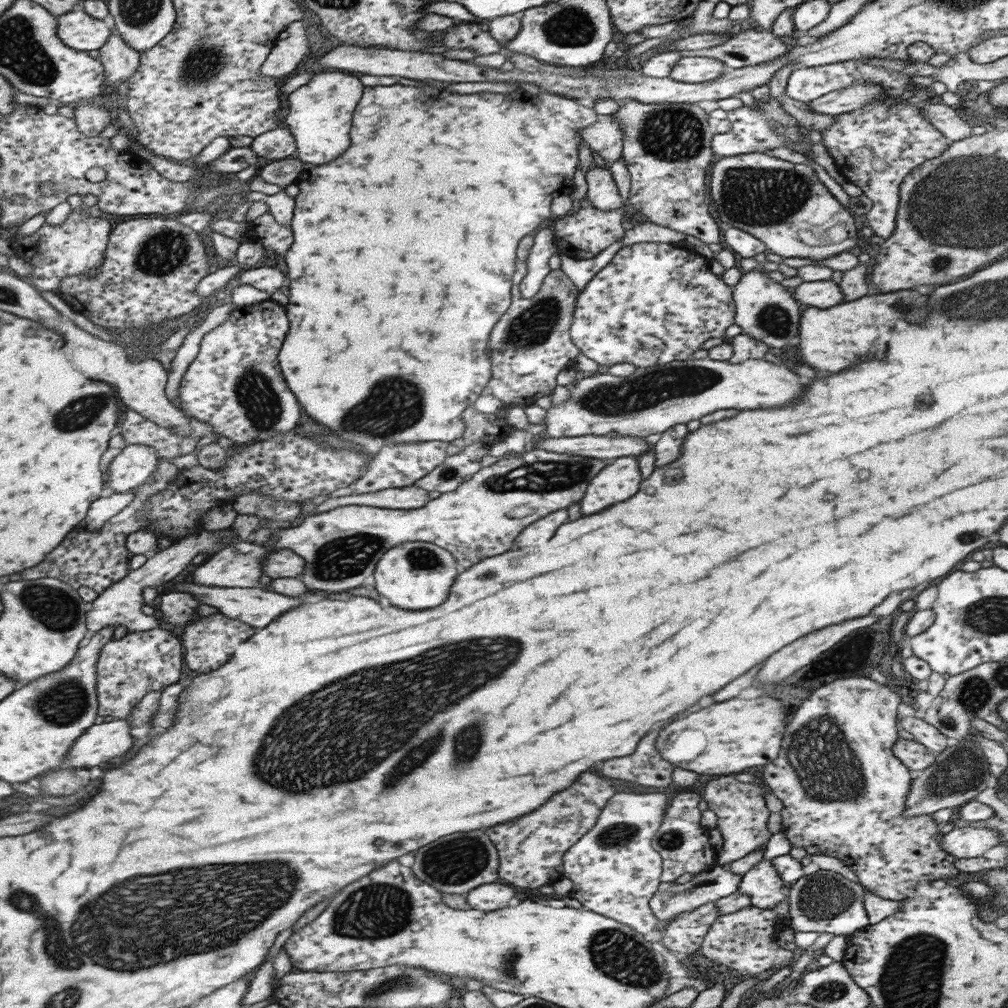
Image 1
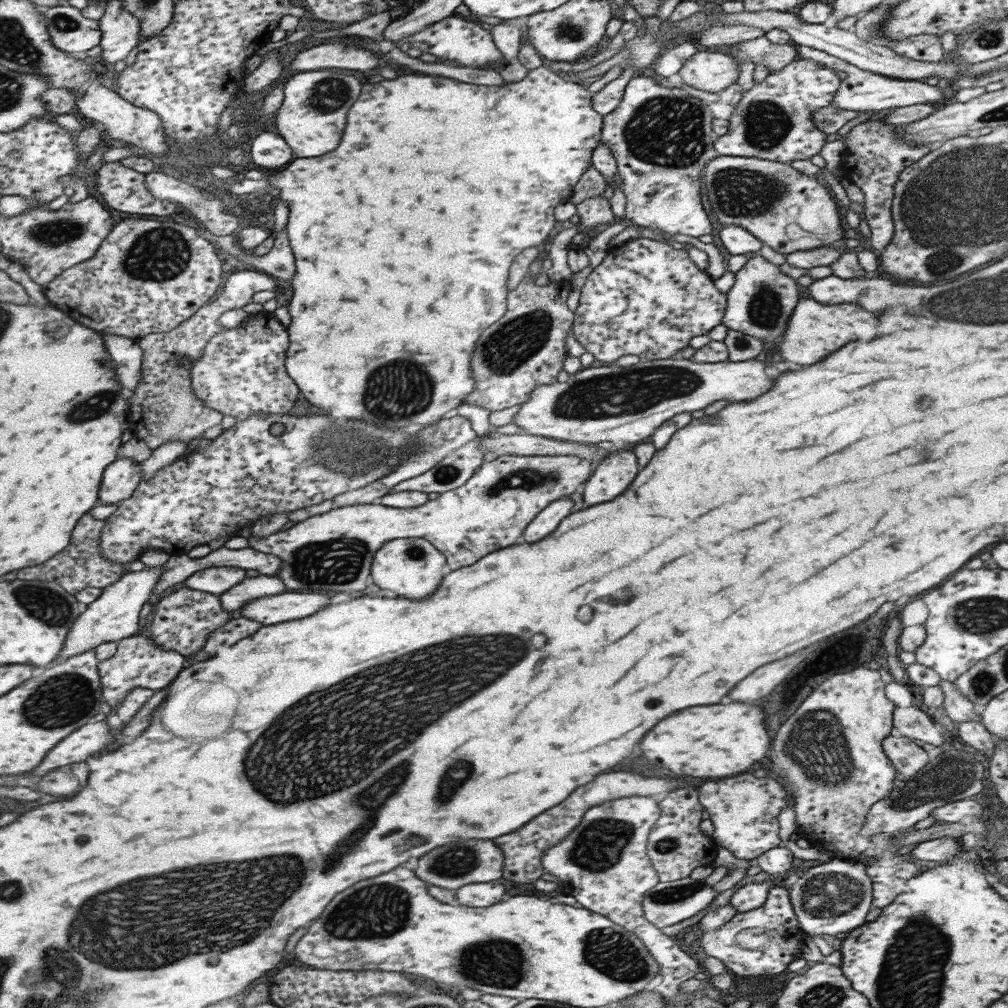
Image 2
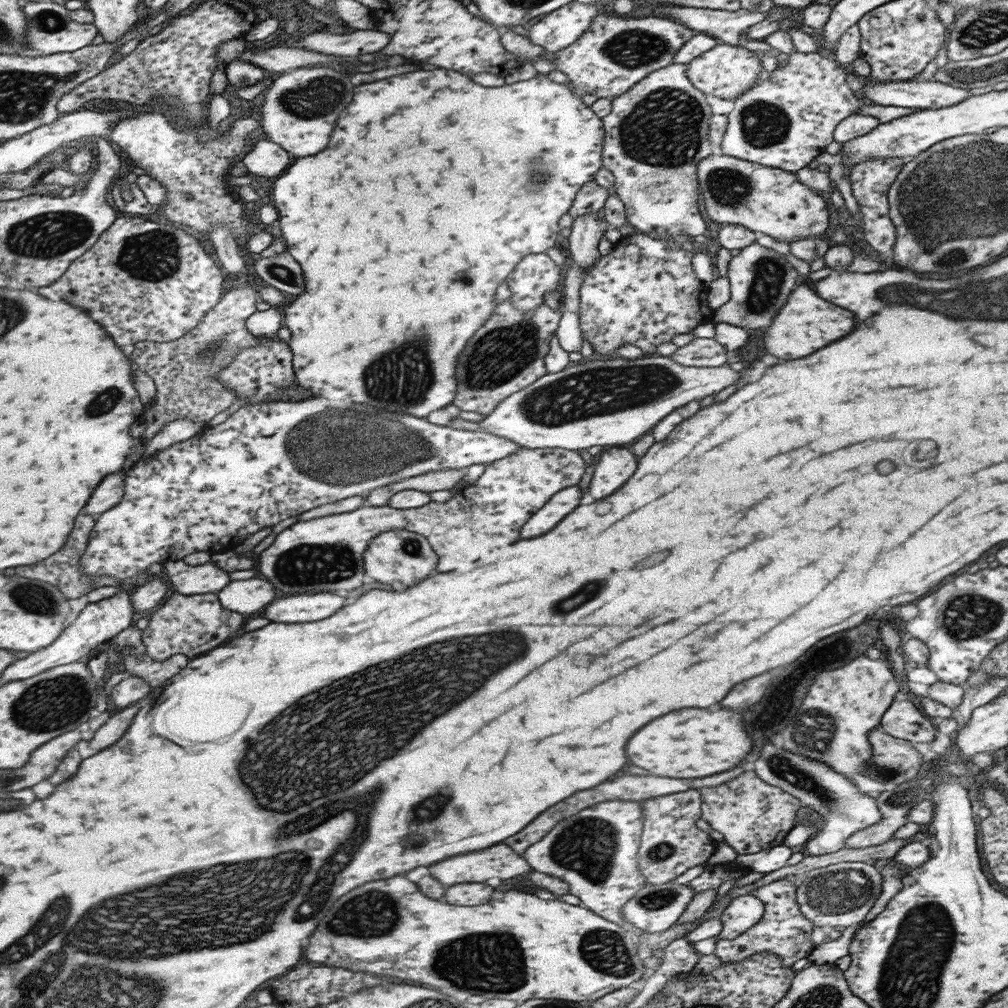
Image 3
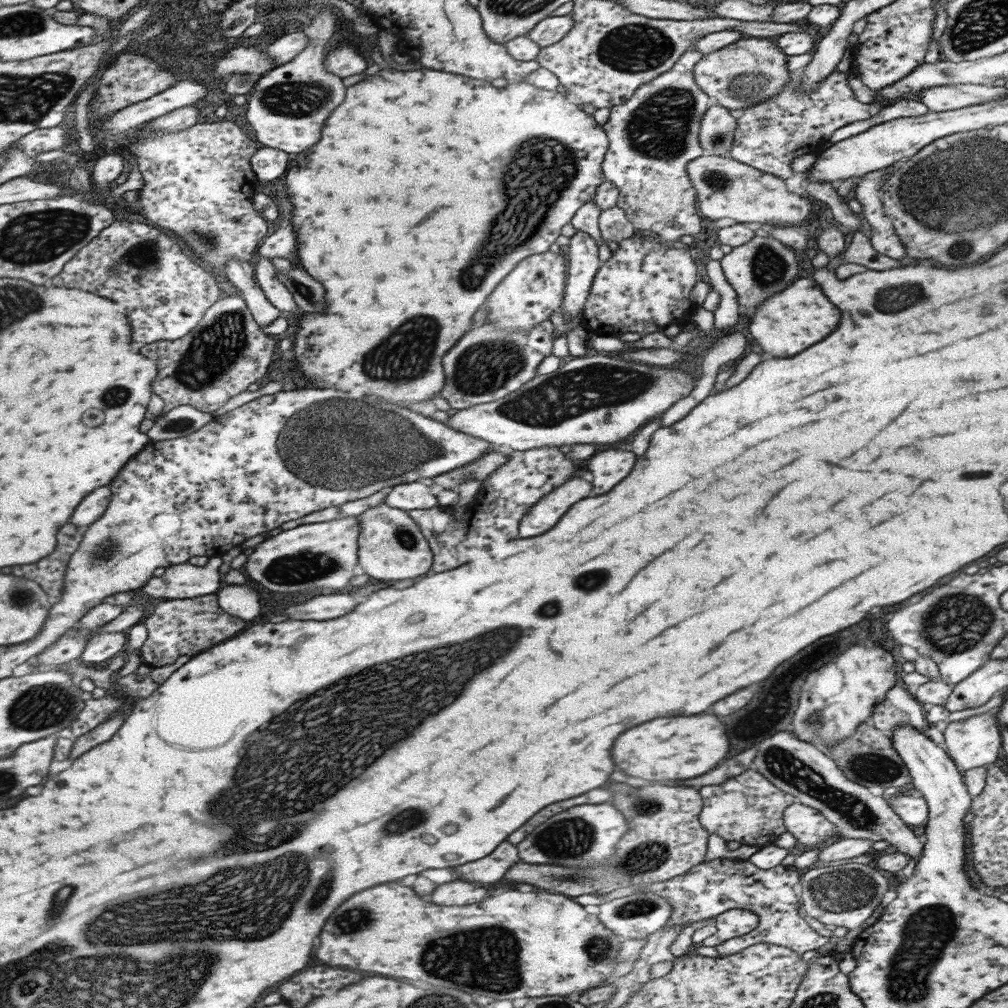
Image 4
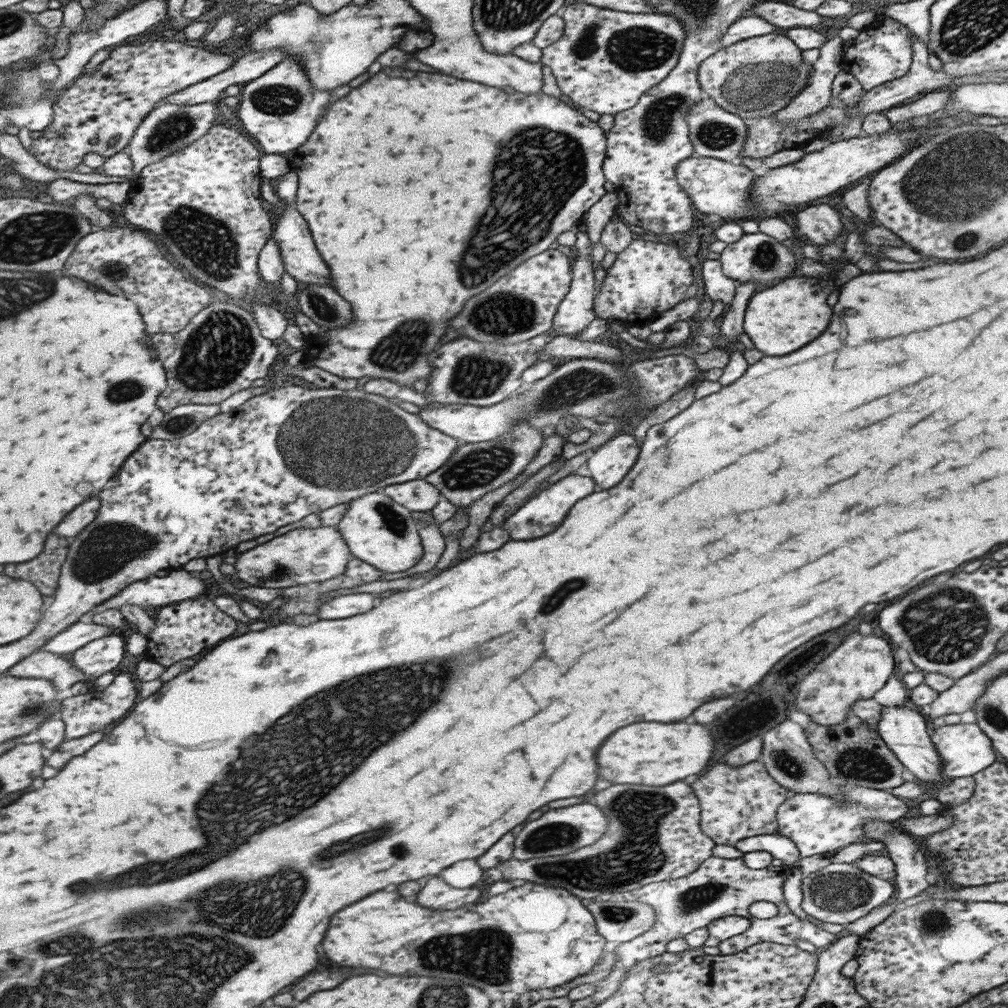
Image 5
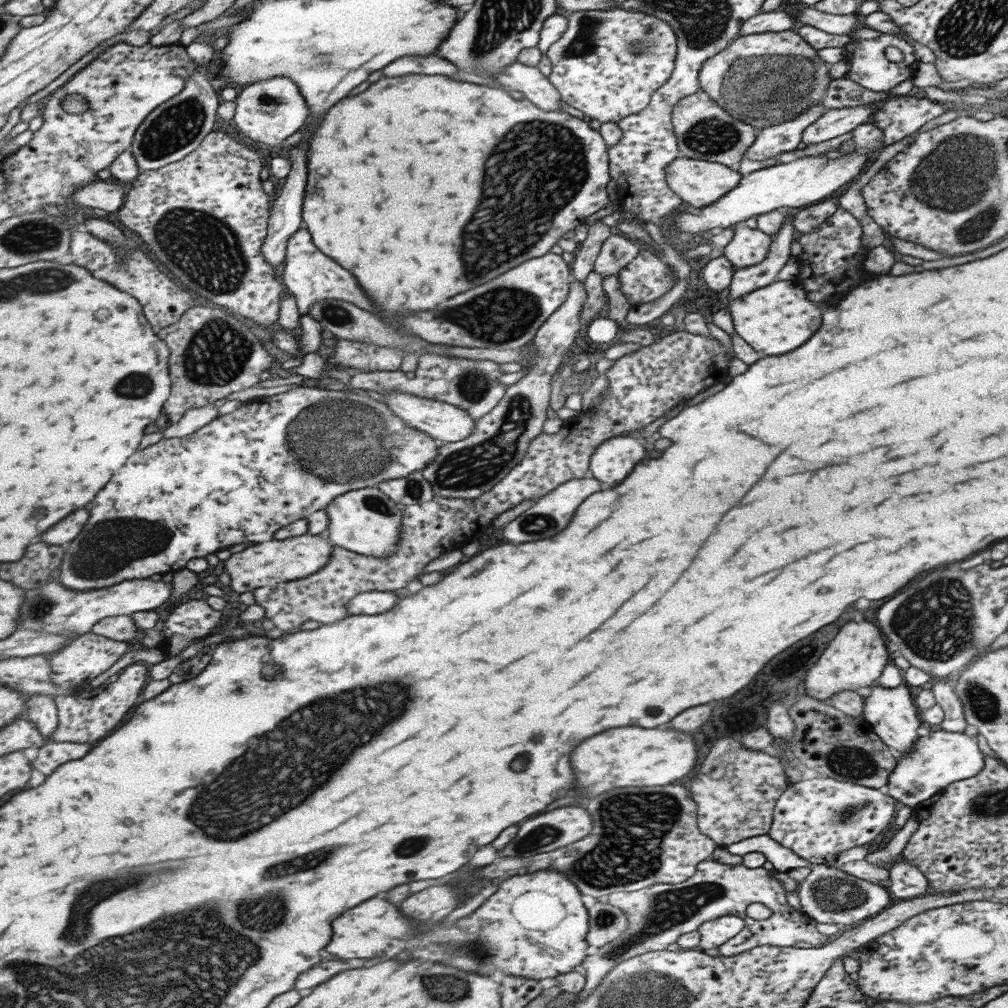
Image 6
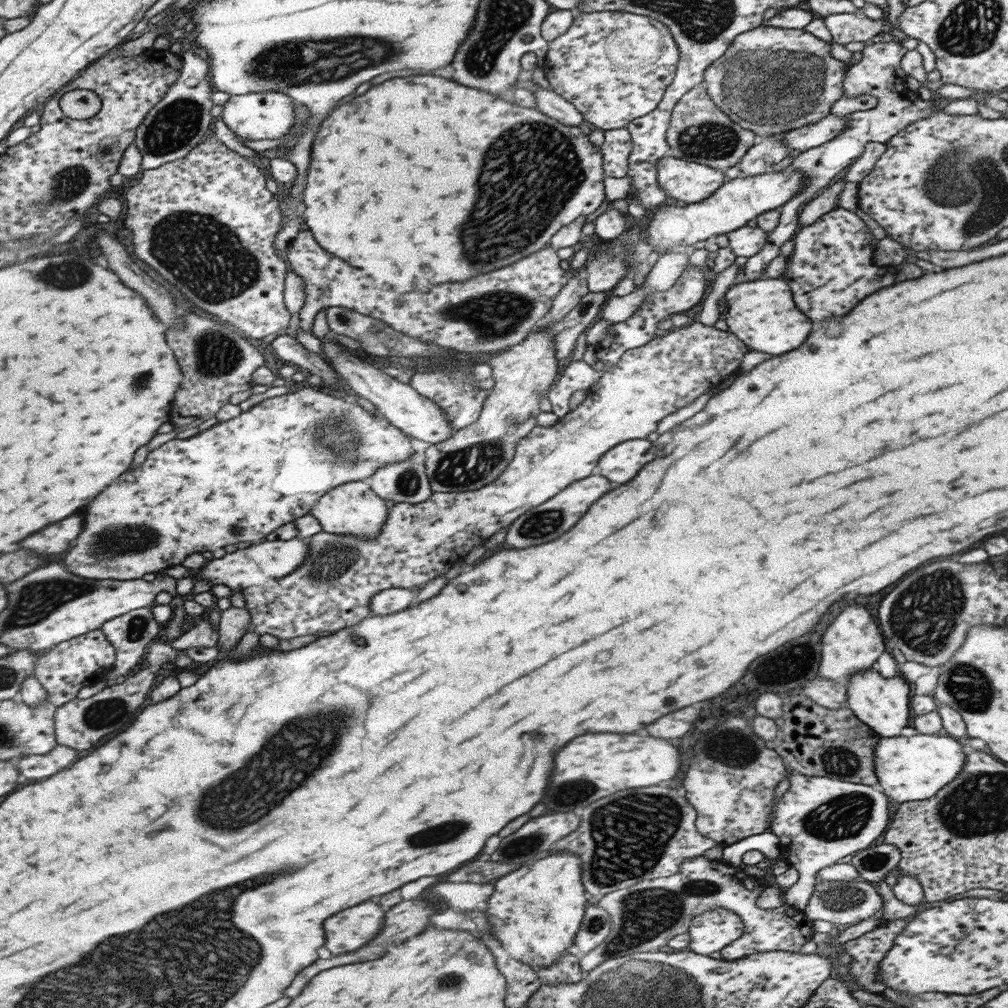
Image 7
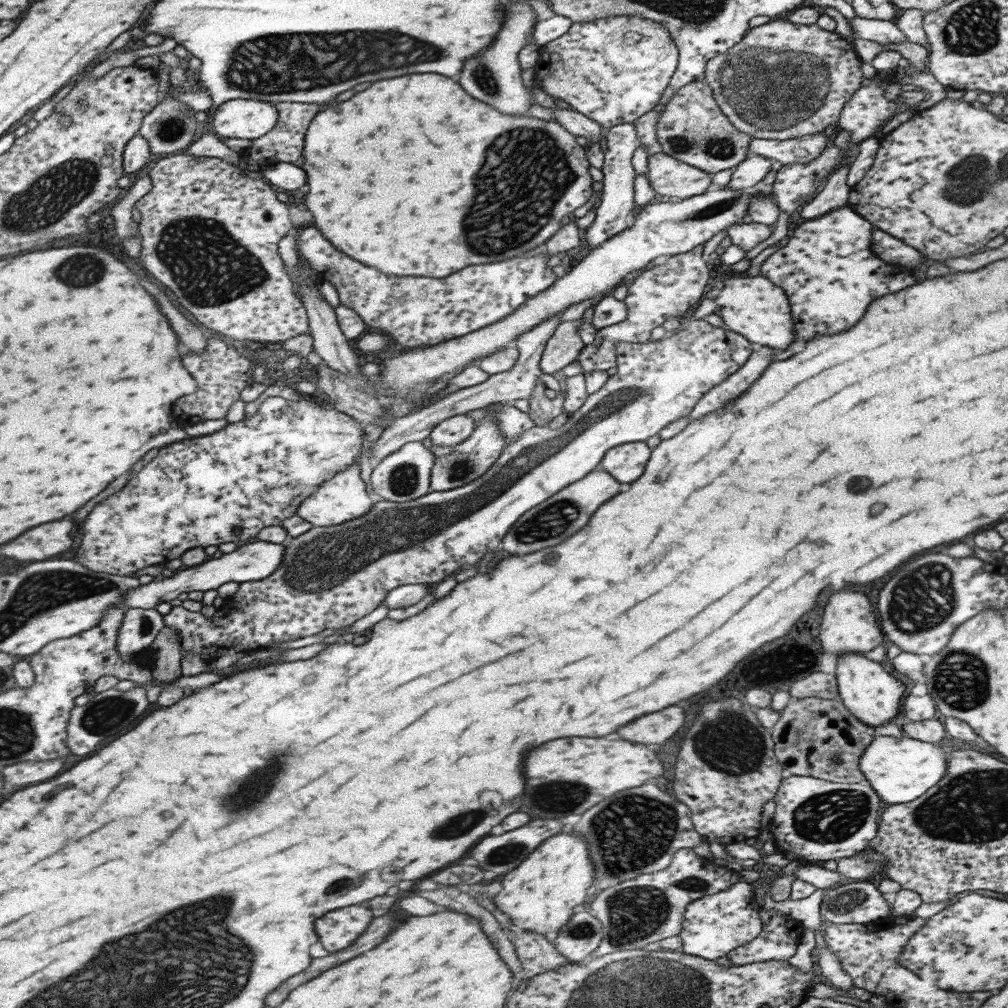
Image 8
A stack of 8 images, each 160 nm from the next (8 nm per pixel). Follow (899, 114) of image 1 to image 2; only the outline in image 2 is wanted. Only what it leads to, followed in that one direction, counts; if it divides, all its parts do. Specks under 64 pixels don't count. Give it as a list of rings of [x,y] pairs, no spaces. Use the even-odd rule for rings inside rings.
[[[801,58],[787,63],[779,70],[769,72],[759,84],[754,84],[740,96],[729,116],[728,130],[716,137],[713,143],[714,150],[719,157],[747,156],[789,164],[792,160],[807,160],[815,156],[826,142],[827,135],[815,127],[811,113],[832,106],[840,80],[835,75],[835,70]],[[883,120],[865,121],[853,126],[848,132],[845,149],[841,158],[843,177],[857,185],[863,193],[863,218],[868,224],[871,248],[882,250],[894,233],[890,204],[894,193],[894,184],[898,174],[910,164],[917,162],[929,151],[929,144],[914,144],[896,136],[896,126],[885,125]]]

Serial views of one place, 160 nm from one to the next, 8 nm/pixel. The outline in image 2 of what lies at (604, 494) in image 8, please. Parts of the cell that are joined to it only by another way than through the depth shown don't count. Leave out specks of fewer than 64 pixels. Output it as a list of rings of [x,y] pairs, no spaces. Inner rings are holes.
[[[559,498],[559,500],[553,500],[549,502],[523,530],[523,534],[519,536],[519,542],[515,544],[521,544],[521,542],[535,542],[535,540],[541,540],[543,536],[547,536],[549,532],[555,530],[557,522],[561,518],[565,518],[567,514],[571,514],[571,506],[573,502],[569,498]]]

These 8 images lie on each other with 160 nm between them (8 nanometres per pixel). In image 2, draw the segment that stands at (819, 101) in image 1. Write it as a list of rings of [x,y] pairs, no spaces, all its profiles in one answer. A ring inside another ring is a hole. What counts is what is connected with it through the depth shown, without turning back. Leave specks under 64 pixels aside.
[[[799,45],[795,46],[795,48],[797,50],[797,55],[801,59],[807,59],[816,62],[821,66],[834,69],[835,71],[841,70],[846,73],[845,79],[840,80],[838,91],[834,94],[831,108],[851,110],[851,112],[864,113],[869,110],[877,112],[880,110],[911,106],[912,104],[933,103],[935,105],[941,105],[944,98],[951,96],[952,89],[939,89],[937,85],[931,86],[925,83],[925,80],[908,81],[884,77],[867,71],[862,71],[860,68],[854,67],[848,62],[826,54],[821,50],[815,50],[813,48],[807,48],[807,46]]]

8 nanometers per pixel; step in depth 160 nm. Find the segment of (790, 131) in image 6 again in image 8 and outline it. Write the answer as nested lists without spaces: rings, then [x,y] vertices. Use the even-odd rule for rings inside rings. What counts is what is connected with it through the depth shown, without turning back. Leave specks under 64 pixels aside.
[[[748,154],[739,165],[734,167],[730,179],[724,187],[731,190],[742,190],[757,184],[769,172],[771,162],[773,160],[763,158],[758,154]]]

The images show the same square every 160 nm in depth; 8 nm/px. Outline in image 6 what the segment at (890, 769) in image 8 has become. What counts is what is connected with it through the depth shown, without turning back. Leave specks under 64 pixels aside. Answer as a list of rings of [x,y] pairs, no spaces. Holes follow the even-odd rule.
[[[931,729],[927,736],[921,736],[910,746],[908,753],[895,754],[896,763],[887,775],[883,789],[887,796],[905,806],[914,807],[930,796],[937,794],[951,783],[975,776],[983,766],[984,755],[977,749],[980,738],[963,733],[951,733]]]

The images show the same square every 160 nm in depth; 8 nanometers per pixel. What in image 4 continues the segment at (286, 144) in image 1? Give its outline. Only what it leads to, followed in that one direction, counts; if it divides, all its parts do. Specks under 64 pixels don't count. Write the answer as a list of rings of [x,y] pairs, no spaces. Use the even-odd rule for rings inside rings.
[[[259,146],[250,158],[250,167],[257,181],[264,182],[282,178],[289,167],[287,155],[281,150]]]

